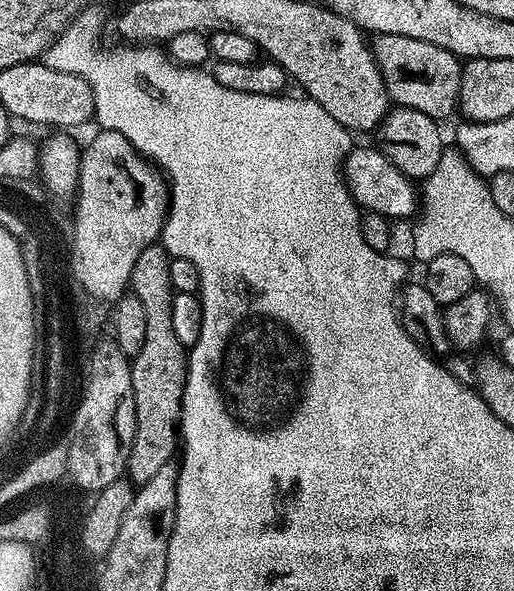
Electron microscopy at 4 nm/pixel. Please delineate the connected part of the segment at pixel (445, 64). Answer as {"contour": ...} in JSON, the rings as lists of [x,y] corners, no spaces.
{"contour":[[[391,33],[377,34],[372,41],[372,52],[386,88],[386,96],[395,106],[424,112],[433,119],[450,117],[454,109],[456,113],[463,66],[453,53],[439,45]]]}

